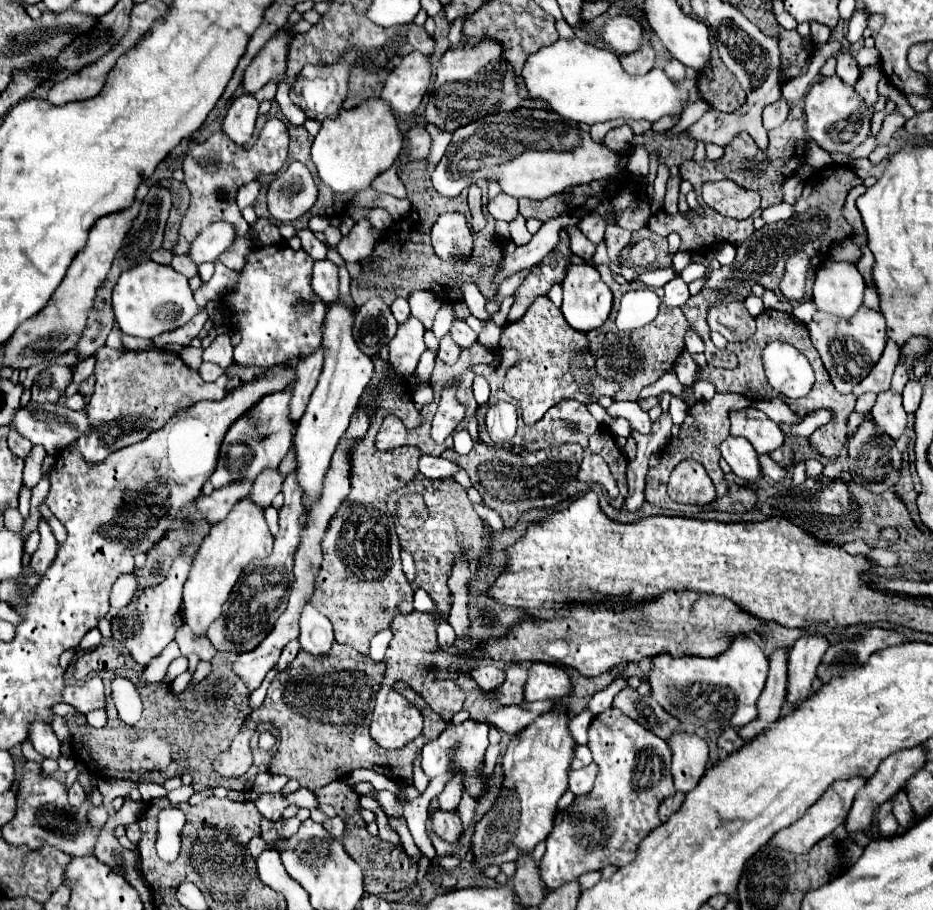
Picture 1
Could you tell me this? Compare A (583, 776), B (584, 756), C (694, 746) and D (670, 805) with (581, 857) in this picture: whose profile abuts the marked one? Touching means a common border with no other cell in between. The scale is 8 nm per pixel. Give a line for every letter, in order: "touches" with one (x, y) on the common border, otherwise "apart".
A: touches (594, 780)
B: touches (590, 751)
C: touches (671, 765)
D: touches (660, 802)

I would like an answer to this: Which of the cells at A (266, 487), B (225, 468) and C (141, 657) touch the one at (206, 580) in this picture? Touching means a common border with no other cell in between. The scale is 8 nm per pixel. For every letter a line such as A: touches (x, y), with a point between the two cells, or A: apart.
A: touches (254, 504)
B: apart
C: touches (187, 577)

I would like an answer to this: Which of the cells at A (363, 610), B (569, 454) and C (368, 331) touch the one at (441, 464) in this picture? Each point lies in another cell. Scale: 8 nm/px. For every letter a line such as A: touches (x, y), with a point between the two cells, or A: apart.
A: touches (417, 463)
B: touches (451, 461)
C: apart

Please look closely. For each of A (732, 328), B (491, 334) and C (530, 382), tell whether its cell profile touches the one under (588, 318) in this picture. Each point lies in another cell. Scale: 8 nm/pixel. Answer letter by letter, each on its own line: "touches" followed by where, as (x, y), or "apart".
A: apart
B: apart
C: touches (569, 323)

